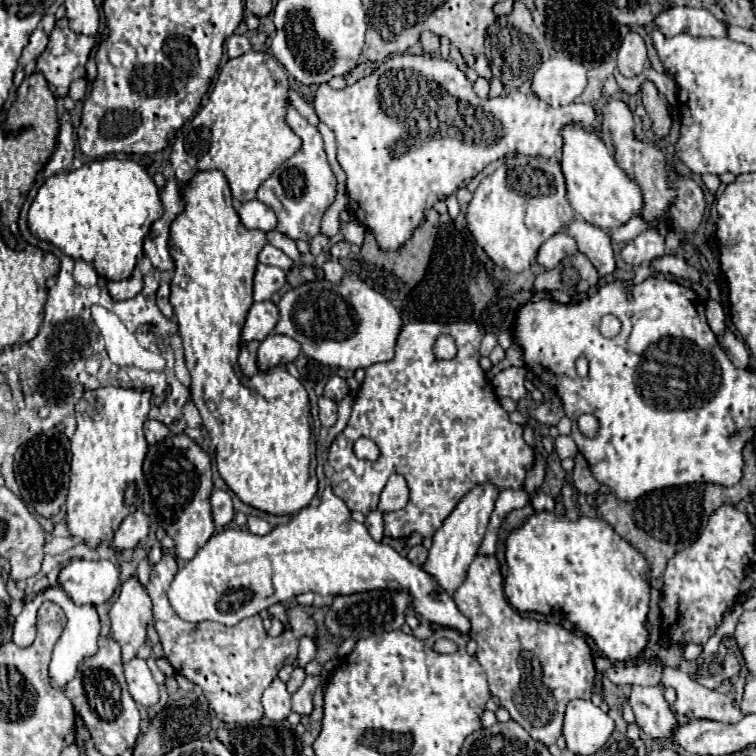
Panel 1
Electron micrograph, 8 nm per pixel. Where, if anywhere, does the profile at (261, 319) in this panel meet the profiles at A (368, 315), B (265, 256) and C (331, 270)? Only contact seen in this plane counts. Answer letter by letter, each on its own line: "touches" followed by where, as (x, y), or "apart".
A: touches (279, 317)
B: apart
C: apart

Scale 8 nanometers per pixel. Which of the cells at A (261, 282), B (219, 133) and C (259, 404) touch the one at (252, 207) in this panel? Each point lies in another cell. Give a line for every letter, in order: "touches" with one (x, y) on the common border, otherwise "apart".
A: apart
B: touches (246, 201)
C: touches (245, 226)

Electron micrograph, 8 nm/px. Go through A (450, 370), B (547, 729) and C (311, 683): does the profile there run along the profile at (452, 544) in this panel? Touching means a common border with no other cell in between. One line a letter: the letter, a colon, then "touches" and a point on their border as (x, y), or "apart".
A: touches (462, 497)
B: touches (464, 575)
C: apart

